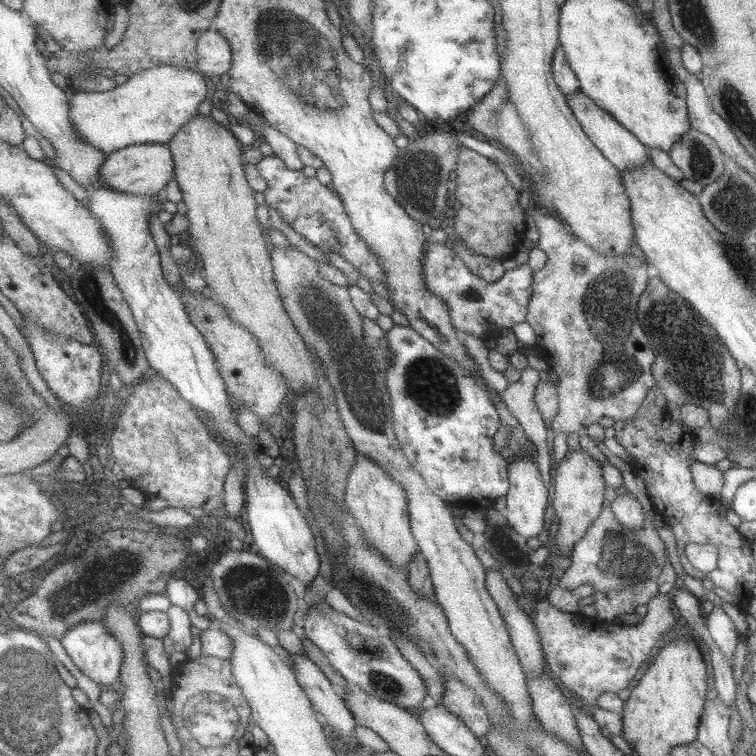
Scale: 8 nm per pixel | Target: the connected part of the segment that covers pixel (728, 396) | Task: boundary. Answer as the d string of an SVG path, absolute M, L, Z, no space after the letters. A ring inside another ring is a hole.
M653 276L636 304L638 325L649 338L654 354L651 375L670 406L694 404L708 412L712 428L724 426L734 413L740 395L740 371L731 353L719 342L715 330L687 308L687 302Z

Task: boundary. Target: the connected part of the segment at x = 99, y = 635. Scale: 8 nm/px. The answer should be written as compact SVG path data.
M102 620L82 622L74 626L65 638L62 638L61 643L72 662L98 686L102 686L102 689L109 688L111 684L115 684L120 679L125 651L121 642L108 630Z

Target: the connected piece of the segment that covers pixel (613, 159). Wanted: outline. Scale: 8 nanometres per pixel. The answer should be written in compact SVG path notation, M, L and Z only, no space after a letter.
M579 89L566 97L567 106L577 119L585 136L601 151L601 154L618 170L626 171L649 161L648 149L643 146L631 132L625 130L610 114L601 110L588 96Z

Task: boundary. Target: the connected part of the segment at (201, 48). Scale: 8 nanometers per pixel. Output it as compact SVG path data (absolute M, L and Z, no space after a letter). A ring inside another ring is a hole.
M211 28L198 43L198 69L205 75L229 74L234 61L234 52L229 40Z

